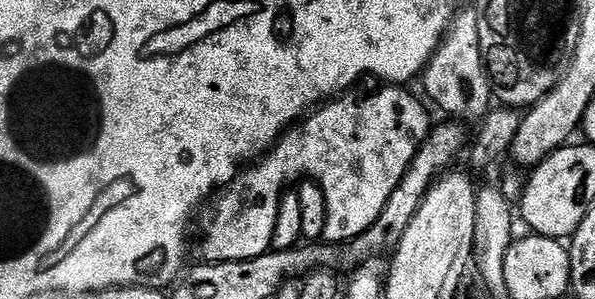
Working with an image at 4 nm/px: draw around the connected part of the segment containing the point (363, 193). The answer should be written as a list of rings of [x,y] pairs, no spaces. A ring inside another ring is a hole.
[[[386,85],[380,87],[376,93],[368,95],[364,93],[354,93],[348,91],[343,95],[339,95],[332,100],[325,102],[320,108],[317,108],[312,114],[309,114],[301,123],[295,124],[293,127],[286,130],[277,141],[274,142],[273,149],[269,150],[257,163],[251,164],[247,173],[239,172],[234,182],[227,187],[223,193],[215,192],[213,194],[210,206],[205,206],[206,214],[202,217],[202,257],[201,260],[206,263],[217,263],[220,261],[247,261],[253,257],[259,257],[265,253],[271,252],[271,242],[273,231],[276,228],[278,208],[281,205],[283,194],[287,192],[295,183],[301,182],[303,179],[311,179],[317,182],[319,188],[324,193],[324,199],[327,204],[327,222],[324,225],[323,242],[325,244],[345,244],[348,243],[360,234],[367,231],[367,226],[374,225],[379,215],[383,213],[384,207],[387,205],[388,199],[391,198],[392,191],[396,189],[397,183],[407,173],[412,159],[415,157],[415,152],[418,146],[425,141],[428,133],[432,128],[432,120],[430,121],[425,107],[403,86]],[[360,203],[366,203],[366,213],[360,209]]]

